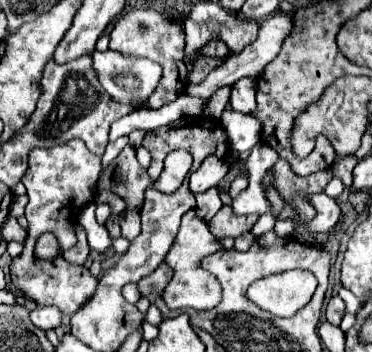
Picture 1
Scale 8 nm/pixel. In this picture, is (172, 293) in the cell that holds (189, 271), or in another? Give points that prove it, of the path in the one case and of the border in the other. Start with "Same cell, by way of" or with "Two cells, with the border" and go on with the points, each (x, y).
Same cell, by way of (173, 286)

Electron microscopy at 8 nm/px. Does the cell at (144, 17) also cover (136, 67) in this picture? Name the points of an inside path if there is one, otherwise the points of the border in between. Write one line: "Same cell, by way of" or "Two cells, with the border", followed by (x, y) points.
Two cells, with the border (110, 49), (120, 52), (126, 57), (152, 60), (162, 68), (162, 76), (157, 86), (157, 92), (152, 93), (147, 98), (146, 107)

